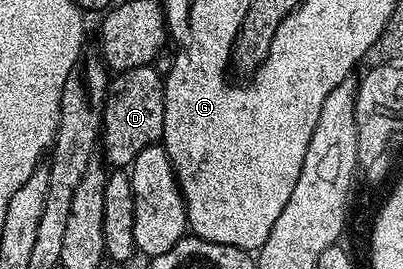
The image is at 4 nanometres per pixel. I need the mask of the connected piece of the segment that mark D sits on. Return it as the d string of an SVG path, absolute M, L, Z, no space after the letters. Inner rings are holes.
M143 65L142 67L134 67L133 69L127 69L125 73L116 73L108 82L108 94L104 100L104 124L102 126L102 153L104 149L103 160L112 167L128 167L131 166L132 160L138 155L138 151L142 151L148 145L155 145L164 136L164 77L156 70L156 67L152 65Z

